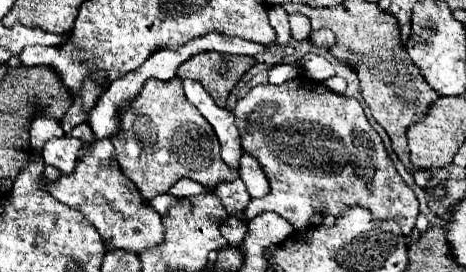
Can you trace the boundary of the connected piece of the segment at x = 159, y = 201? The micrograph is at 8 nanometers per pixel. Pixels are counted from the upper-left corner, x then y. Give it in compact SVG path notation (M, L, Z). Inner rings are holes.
M163 194L163 196L153 198L153 200L151 200L151 204L153 204L153 208L157 210L157 214L159 214L159 216L165 216L165 214L167 214L167 210L169 210L173 204L177 204L179 200L181 200L181 198L177 198L177 196Z

